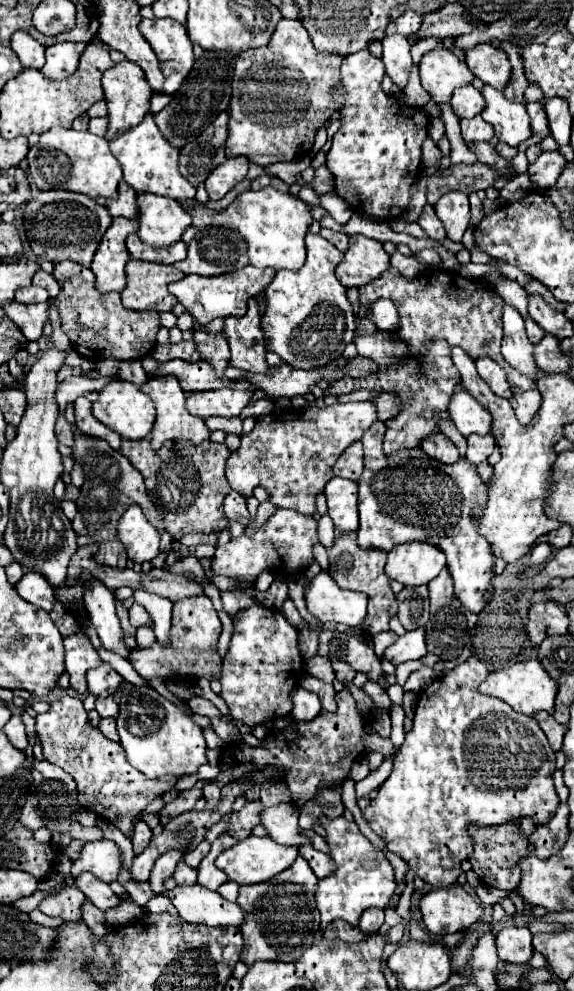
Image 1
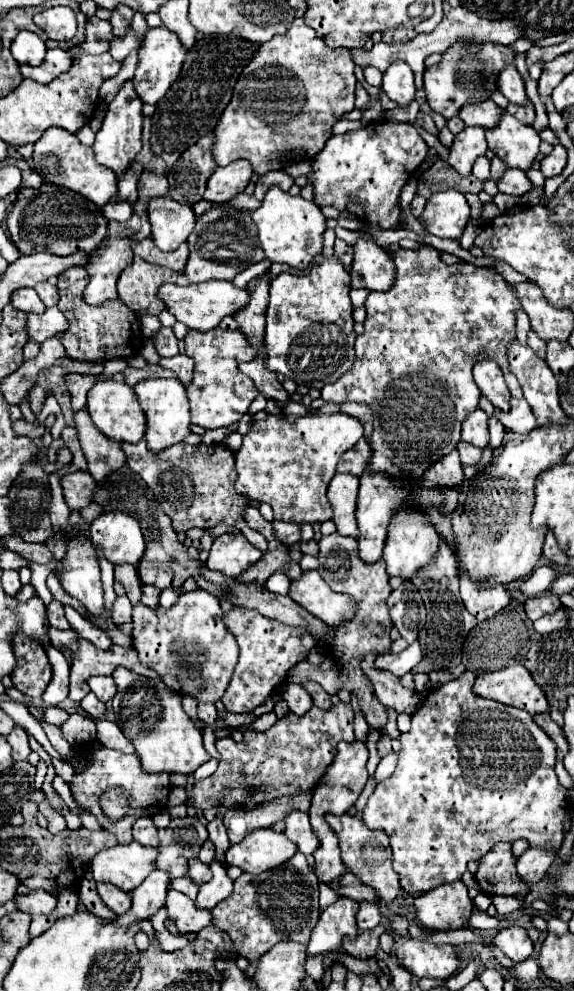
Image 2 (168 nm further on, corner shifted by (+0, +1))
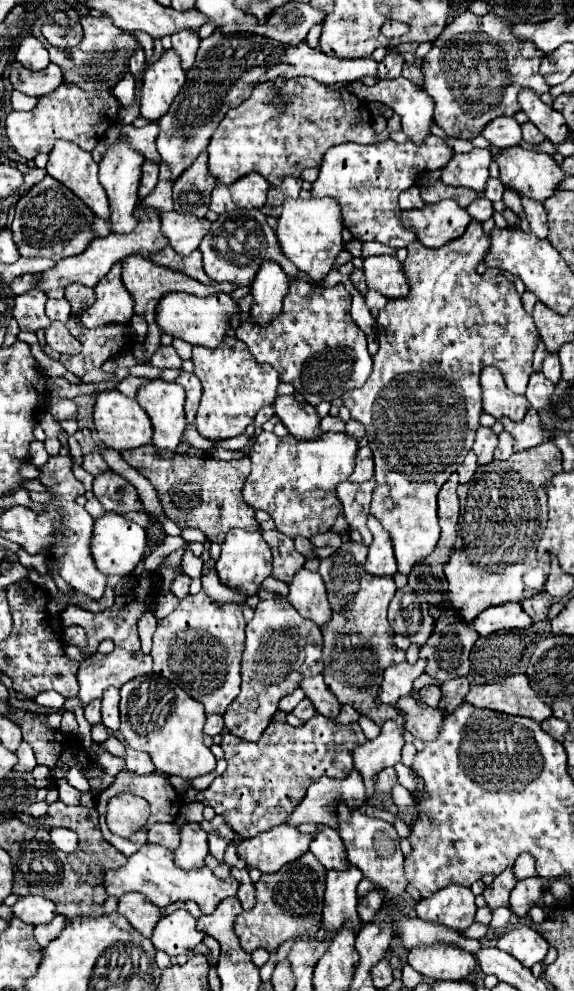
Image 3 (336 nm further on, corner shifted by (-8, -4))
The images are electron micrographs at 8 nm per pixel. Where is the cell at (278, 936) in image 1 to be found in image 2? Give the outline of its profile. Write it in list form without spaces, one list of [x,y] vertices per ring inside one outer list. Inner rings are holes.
[[[298,851],[290,861],[272,871],[238,877],[234,881],[232,895],[220,901],[212,911],[212,925],[232,937],[238,955],[246,957],[248,963],[256,963],[280,941],[296,941],[308,945],[308,937],[320,917],[318,877],[306,863],[306,857]]]

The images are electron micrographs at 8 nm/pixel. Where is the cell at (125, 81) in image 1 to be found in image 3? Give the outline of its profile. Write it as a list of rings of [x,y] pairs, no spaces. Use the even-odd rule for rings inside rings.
[[[120,136],[120,142],[114,144],[106,152],[104,160],[100,162],[100,184],[104,186],[104,190],[108,194],[108,202],[110,202],[108,222],[110,222],[110,232],[114,232],[114,234],[128,234],[134,230],[134,226],[138,222],[134,216],[134,208],[138,204],[138,184],[140,184],[140,174],[142,174],[140,172],[142,162],[144,162],[144,158],[138,152],[130,150],[124,136]]]

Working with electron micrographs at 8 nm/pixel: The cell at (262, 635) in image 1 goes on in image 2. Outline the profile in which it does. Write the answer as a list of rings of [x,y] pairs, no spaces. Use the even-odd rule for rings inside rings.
[[[232,607],[232,611],[224,613],[224,625],[236,637],[240,647],[234,675],[222,697],[224,707],[232,713],[250,713],[254,707],[270,699],[272,693],[284,685],[288,671],[298,661],[304,661],[308,651],[314,647],[312,635],[306,629],[288,627],[244,607]]]

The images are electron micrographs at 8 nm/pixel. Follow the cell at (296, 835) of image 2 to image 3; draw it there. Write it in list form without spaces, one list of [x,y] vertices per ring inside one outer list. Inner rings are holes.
[[[324,826],[322,832],[314,834],[310,852],[324,864],[326,870],[348,870],[350,868],[342,838],[334,828]]]

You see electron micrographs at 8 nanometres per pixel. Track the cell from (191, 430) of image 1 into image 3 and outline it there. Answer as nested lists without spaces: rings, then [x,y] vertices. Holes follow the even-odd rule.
[[[152,380],[138,388],[136,400],[152,420],[152,444],[158,450],[176,450],[186,428],[184,388],[176,382]]]

